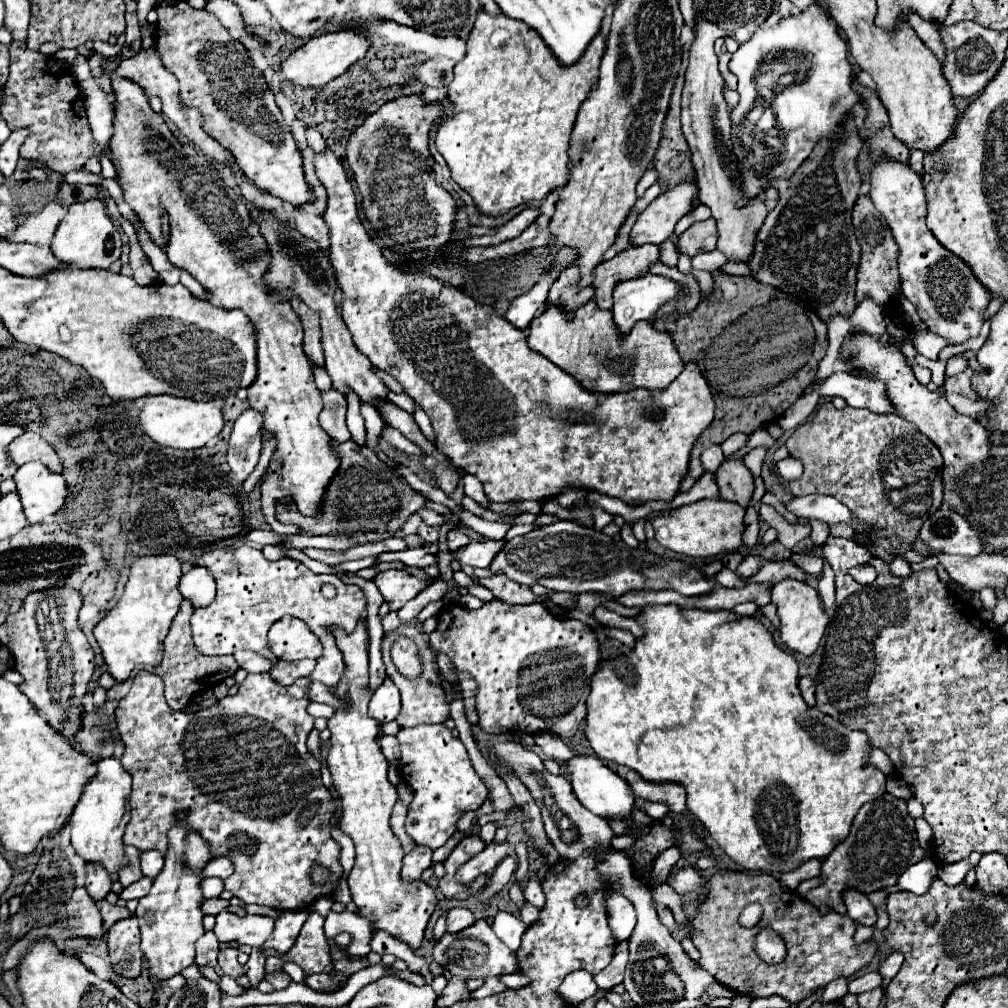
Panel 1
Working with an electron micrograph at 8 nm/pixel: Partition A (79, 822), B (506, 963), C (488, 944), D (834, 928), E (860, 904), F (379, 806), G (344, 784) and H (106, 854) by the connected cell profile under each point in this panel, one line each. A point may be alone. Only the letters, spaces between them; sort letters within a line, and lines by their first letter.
A H
B C
D
E
F G

